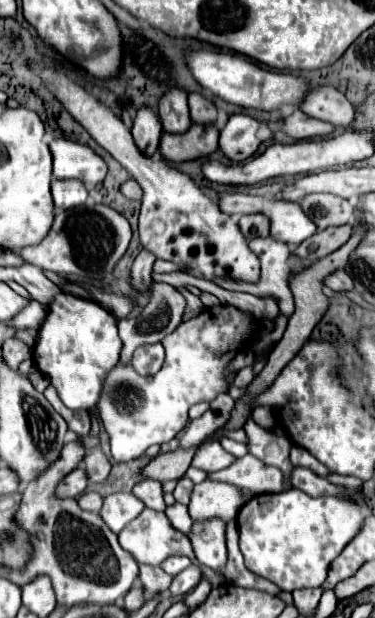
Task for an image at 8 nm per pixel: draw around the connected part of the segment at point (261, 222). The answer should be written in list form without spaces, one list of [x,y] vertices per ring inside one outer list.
[[[254,213],[254,215],[244,215],[240,219],[240,229],[244,233],[246,239],[254,239],[254,237],[268,237],[270,235],[270,219],[262,213]]]

